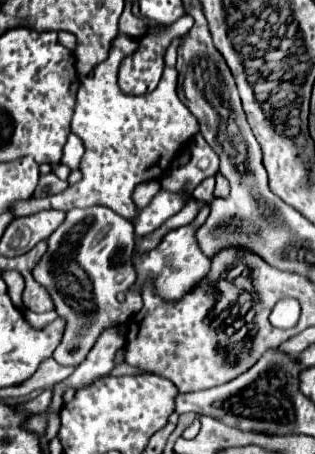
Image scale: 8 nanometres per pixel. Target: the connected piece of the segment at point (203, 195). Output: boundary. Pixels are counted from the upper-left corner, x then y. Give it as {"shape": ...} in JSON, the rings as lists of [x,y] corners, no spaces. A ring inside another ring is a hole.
{"shape":[[[210,178],[208,182],[202,182],[200,186],[196,186],[196,190],[194,190],[194,194],[192,194],[192,196],[194,196],[196,200],[210,202],[210,200],[214,200],[212,192],[214,192],[214,178]]]}

